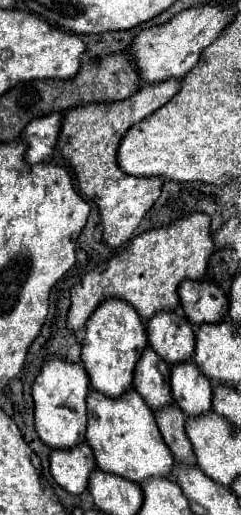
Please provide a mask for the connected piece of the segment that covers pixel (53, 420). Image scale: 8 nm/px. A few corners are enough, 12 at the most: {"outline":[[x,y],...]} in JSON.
{"outline":[[52,358],[32,386],[52,450],[86,442],[88,374]]}

